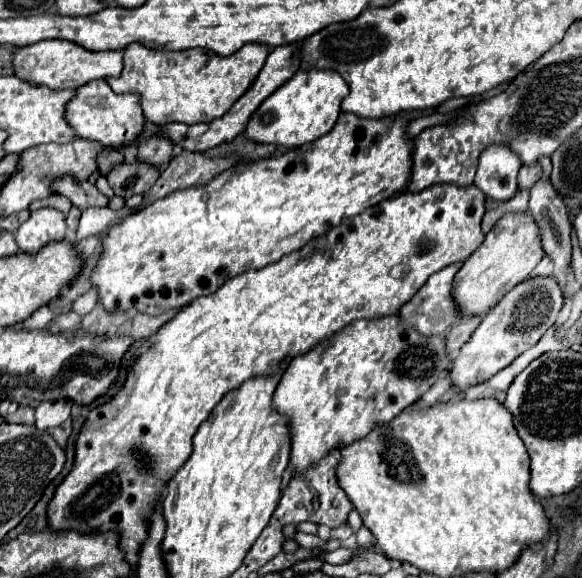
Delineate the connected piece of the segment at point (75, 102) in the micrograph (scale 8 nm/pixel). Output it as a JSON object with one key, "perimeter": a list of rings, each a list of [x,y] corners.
{"perimeter":[[[95,80],[87,84],[87,88],[79,88],[77,96],[69,102],[67,122],[79,138],[99,142],[105,148],[123,148],[123,144],[133,144],[143,132],[145,116],[141,110],[139,94],[115,94],[105,80]]]}

